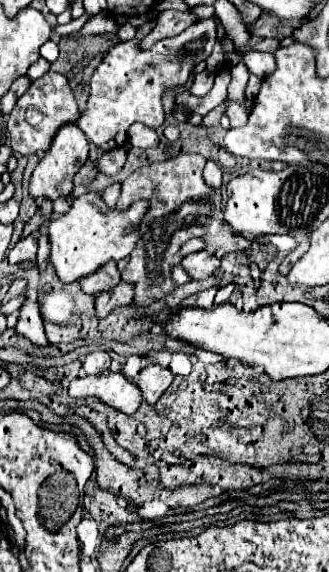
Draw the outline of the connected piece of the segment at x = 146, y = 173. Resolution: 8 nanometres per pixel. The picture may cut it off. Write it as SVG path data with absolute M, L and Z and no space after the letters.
M195 153L177 155L173 159L141 167L121 181L117 211L125 211L131 203L149 197L149 209L139 223L139 241L129 255L125 271L121 273L125 283L135 285L135 305L147 307L153 301L167 297L177 287L177 283L171 279L171 271L183 259L179 249L189 239L203 237L209 229L209 223L213 223L221 213L219 191L211 189L201 177L205 163L207 161Z

